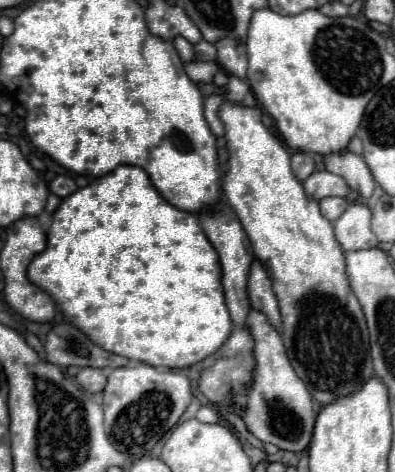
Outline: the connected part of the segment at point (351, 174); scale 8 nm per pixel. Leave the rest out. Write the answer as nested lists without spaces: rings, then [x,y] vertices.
[[[343,151],[341,155],[323,157],[323,161],[325,161],[325,167],[329,173],[343,177],[347,181],[349,189],[359,193],[361,203],[369,201],[369,197],[373,195],[373,189],[375,189],[375,179],[361,155]]]

